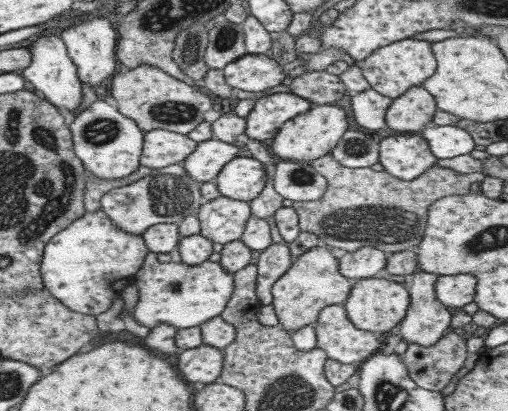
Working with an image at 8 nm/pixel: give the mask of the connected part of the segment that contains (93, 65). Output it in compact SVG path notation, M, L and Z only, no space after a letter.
M102 16L92 18L88 21L70 24L60 30L59 37L65 44L66 52L70 60L76 66L78 81L88 84L90 88L100 86L102 80L106 80L110 74L115 74L118 62L115 60L115 36L110 22Z

